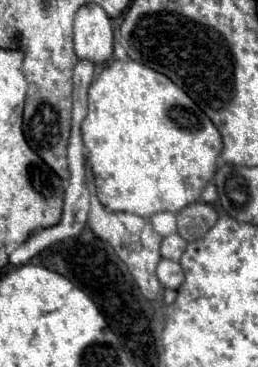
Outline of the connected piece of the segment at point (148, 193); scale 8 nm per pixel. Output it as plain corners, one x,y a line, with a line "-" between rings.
133,59
109,61
95,77
89,89
89,113
81,125
81,131
87,181
93,183
95,197
99,197
97,199
105,205
105,209
109,209
109,213
117,213
123,227
133,235
139,235
147,223
161,237
177,233
175,213
191,203
205,202
201,195
217,171
217,157
223,147
221,135
213,121
181,87
177,87
163,73
157,73

